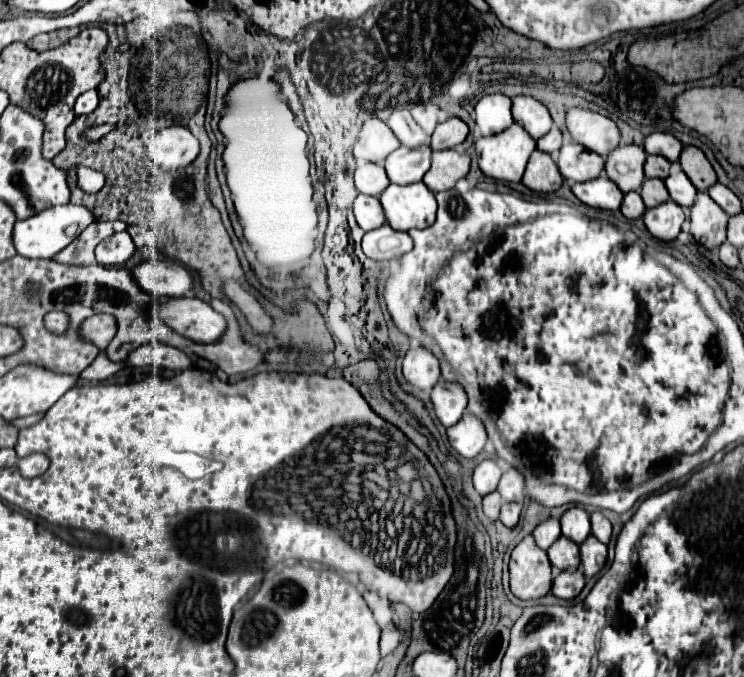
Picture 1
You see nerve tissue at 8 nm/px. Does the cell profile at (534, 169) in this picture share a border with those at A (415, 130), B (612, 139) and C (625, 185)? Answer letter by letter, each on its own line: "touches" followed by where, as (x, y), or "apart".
A: apart
B: apart
C: apart

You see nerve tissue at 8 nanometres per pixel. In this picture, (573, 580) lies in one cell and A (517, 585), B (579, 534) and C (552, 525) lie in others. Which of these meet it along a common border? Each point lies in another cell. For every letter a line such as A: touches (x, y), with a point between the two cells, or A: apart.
A: touches (552, 583)
B: apart
C: apart

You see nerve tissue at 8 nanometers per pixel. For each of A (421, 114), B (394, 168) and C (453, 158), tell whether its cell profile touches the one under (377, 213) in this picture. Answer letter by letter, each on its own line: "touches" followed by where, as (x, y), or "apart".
A: apart
B: apart
C: apart

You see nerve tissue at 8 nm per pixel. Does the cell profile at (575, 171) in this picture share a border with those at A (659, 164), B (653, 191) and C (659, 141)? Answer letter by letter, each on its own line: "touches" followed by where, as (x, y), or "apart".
A: apart
B: apart
C: apart

